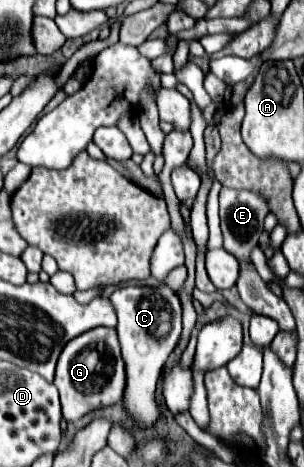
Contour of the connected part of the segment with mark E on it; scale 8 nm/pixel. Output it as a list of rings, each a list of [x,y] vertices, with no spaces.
[[[221,188],[221,192],[219,192],[219,216],[221,216],[225,250],[231,252],[237,260],[249,260],[249,252],[259,242],[259,236],[263,232],[263,220],[267,214],[269,214],[269,204],[257,192]]]

